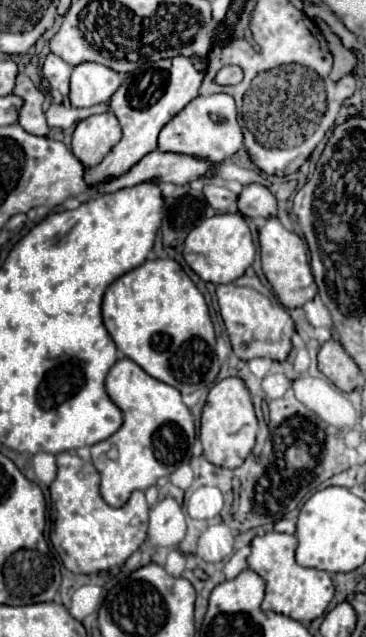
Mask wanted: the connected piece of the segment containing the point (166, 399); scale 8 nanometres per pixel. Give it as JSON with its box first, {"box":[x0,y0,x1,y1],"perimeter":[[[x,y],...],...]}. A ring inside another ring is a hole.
{"box":[90,358,196,508],"perimeter":[[[128,358],[118,360],[110,368],[108,378],[106,378],[106,390],[108,390],[110,398],[114,400],[114,404],[124,412],[124,422],[122,422],[120,430],[114,432],[110,438],[90,446],[90,454],[92,454],[92,464],[96,466],[96,470],[102,476],[102,482],[100,482],[102,498],[110,506],[120,508],[128,502],[128,498],[134,490],[146,490],[146,488],[154,486],[160,478],[170,476],[180,464],[190,460],[190,450],[196,440],[196,430],[194,430],[194,418],[192,418],[190,410],[186,408],[186,404],[182,402],[180,392],[174,386],[168,386],[168,384],[148,376],[136,362],[132,362]]]}

